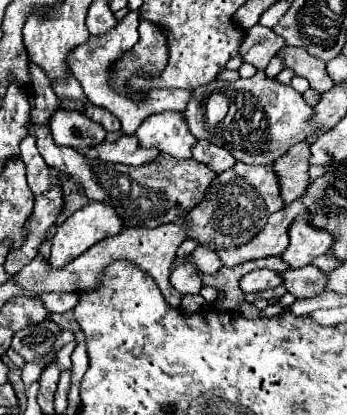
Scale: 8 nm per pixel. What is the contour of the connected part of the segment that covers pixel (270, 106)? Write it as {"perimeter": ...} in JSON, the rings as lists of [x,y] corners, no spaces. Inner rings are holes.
{"perimeter":[[[258,71],[250,79],[238,79],[234,83],[212,81],[210,85],[194,89],[183,115],[188,129],[194,133],[196,139],[206,139],[214,145],[226,147],[238,161],[248,165],[268,165],[282,157],[298,141],[316,135],[314,127],[308,125],[312,107],[306,105],[302,95],[292,85],[282,85],[276,79],[264,77],[262,71]],[[218,89],[230,97],[230,109],[224,121],[216,129],[210,129],[203,111],[208,95]]]}

